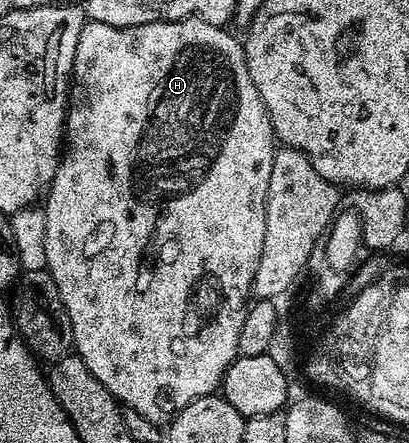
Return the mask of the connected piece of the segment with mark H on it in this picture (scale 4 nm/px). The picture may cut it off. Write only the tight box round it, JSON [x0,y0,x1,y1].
[43,17,275,426]

